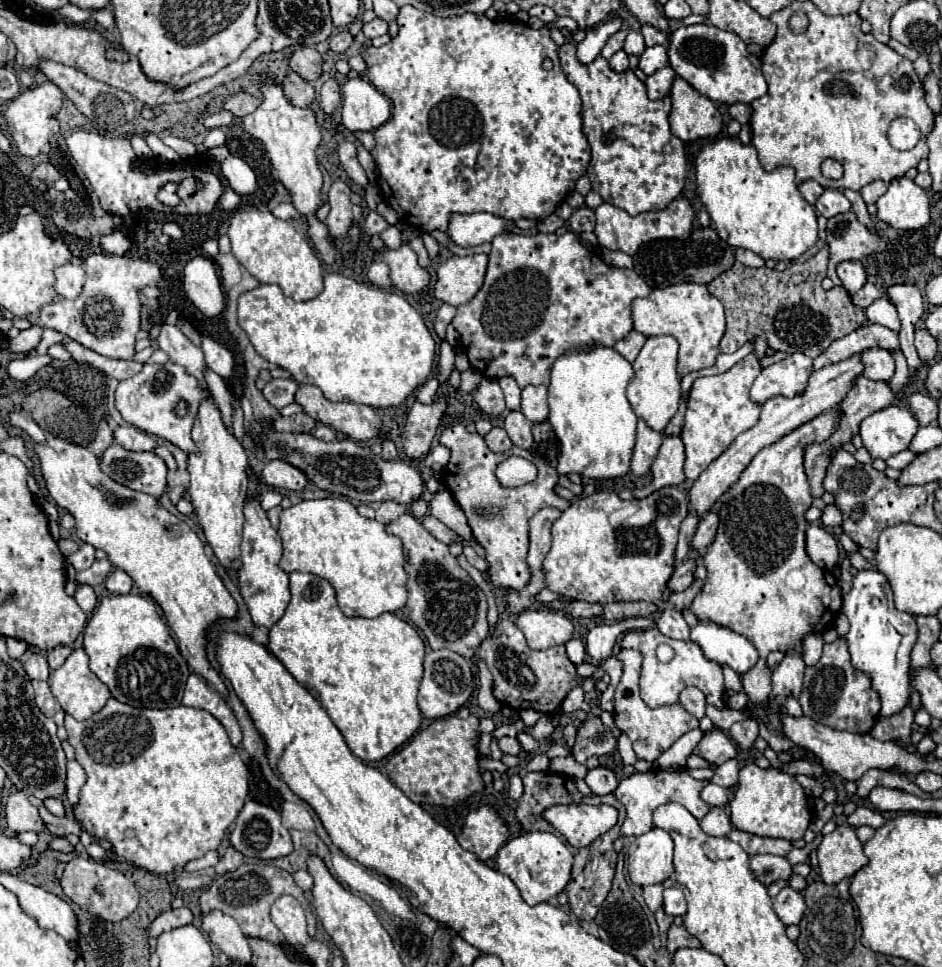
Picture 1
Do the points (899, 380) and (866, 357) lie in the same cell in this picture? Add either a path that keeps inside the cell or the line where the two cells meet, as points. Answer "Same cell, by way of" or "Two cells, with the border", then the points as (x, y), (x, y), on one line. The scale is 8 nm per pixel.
Two cells, with the border (888, 381), (895, 375), (896, 370), (896, 362), (893, 358), (892, 353)

